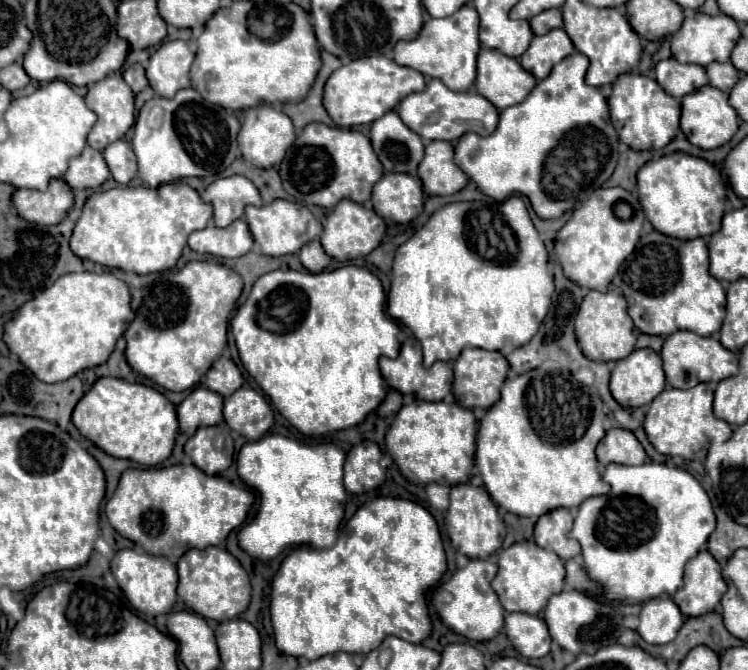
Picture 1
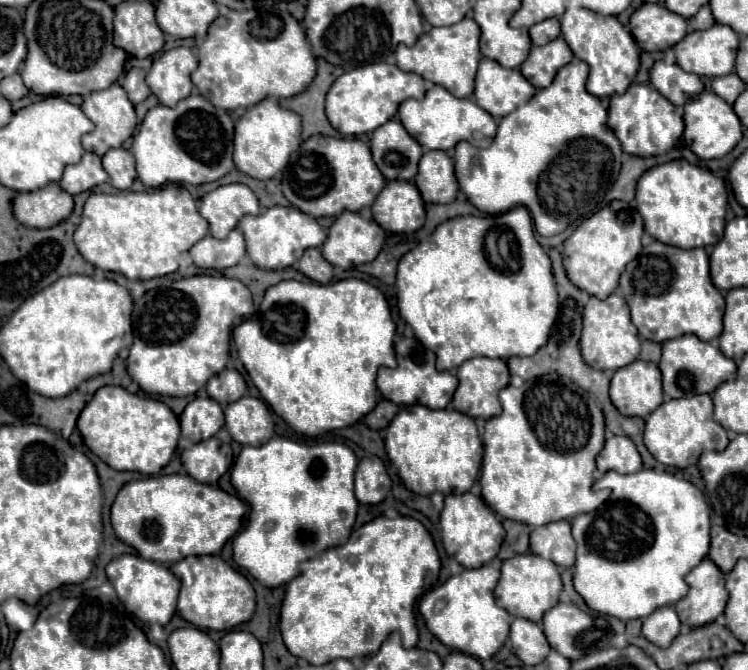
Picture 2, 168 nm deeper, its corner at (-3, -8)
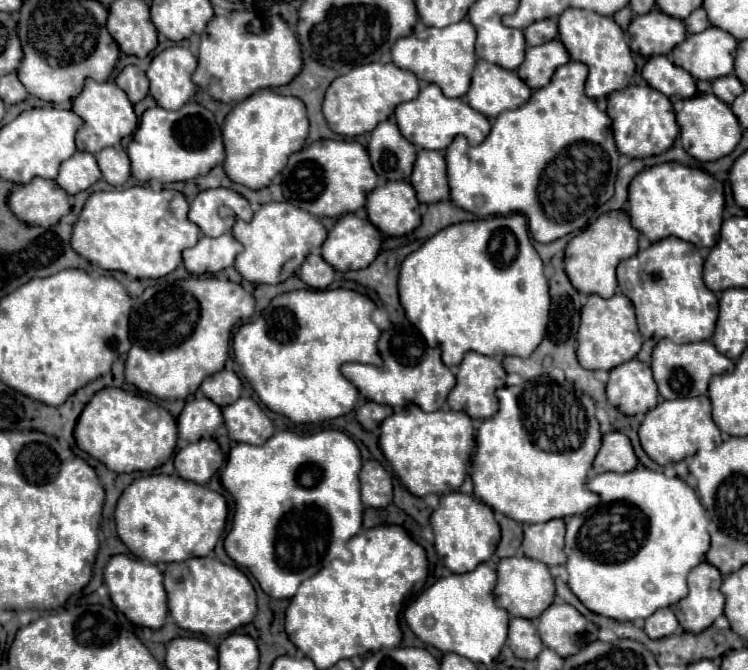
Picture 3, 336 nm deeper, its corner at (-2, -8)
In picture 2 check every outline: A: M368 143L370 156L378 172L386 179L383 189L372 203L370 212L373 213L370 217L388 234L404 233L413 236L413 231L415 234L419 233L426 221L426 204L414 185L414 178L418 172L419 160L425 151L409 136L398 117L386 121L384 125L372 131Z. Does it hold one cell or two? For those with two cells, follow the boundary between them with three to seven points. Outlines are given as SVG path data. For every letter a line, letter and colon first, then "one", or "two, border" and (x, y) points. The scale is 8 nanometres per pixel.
A: two, border (386, 180), (400, 179), (413, 180)

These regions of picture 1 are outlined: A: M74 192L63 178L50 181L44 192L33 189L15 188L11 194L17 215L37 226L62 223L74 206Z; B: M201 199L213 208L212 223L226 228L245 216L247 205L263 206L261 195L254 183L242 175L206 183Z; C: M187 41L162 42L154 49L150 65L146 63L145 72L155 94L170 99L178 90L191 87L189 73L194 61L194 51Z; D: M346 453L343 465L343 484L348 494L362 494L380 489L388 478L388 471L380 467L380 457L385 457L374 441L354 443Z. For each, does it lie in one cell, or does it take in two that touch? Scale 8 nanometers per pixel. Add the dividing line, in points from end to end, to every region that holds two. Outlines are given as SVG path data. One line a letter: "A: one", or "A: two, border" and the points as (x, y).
A: one
B: one
C: one
D: one

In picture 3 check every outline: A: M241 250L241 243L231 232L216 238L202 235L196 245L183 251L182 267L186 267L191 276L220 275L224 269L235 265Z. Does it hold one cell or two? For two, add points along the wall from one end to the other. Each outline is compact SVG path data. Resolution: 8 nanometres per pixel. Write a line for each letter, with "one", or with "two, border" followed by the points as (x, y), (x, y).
A: one

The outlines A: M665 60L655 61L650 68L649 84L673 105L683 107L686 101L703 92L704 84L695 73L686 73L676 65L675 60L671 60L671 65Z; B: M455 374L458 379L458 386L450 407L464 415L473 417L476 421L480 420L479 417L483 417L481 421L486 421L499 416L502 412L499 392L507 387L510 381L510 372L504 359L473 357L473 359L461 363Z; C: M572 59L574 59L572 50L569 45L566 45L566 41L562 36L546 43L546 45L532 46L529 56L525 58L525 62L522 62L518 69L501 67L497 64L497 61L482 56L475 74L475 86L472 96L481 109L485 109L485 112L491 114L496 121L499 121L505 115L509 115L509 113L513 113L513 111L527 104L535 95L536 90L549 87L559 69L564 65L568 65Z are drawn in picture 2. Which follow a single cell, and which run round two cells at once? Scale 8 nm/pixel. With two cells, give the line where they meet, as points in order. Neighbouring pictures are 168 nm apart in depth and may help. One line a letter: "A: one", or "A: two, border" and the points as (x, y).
A: one
B: one
C: two, border (520, 68), (521, 74), (536, 89)

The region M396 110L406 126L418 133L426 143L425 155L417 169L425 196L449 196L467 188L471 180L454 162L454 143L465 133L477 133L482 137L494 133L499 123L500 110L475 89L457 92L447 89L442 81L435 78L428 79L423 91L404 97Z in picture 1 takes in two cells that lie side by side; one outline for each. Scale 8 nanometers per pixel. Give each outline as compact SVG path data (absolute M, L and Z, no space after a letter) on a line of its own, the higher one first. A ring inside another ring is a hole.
M435 78L428 79L427 87L423 91L404 97L396 110L406 126L418 133L425 143L434 140L456 143L462 135L470 132L486 137L497 129L500 118L500 110L475 89L457 92L447 89L442 81Z
M434 140L425 144L425 155L418 165L425 196L449 196L464 190L471 180L454 162L455 146L451 141Z

